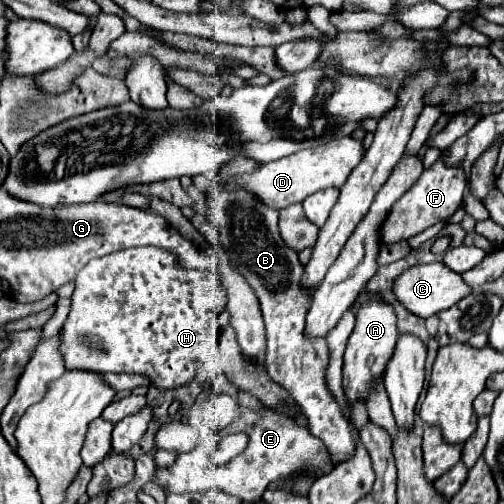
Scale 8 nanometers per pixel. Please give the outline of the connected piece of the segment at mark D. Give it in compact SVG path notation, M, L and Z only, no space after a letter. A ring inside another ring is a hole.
M339 137L325 145L303 149L289 157L265 163L259 169L255 169L253 175L249 177L237 177L237 179L227 181L227 189L249 187L249 191L257 193L257 197L261 197L261 201L265 201L267 205L273 205L275 209L283 209L291 203L303 201L307 195L319 189L327 189L327 187L339 189L347 181L351 171L363 161L363 157L365 157L363 141L357 141L353 137Z

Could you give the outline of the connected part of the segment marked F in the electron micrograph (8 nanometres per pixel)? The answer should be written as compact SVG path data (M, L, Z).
M437 159L417 179L417 185L413 185L413 189L409 189L409 193L405 193L405 197L401 197L401 201L397 201L397 205L393 205L385 225L381 229L381 233L383 233L381 241L397 243L401 239L409 239L409 237L425 231L427 227L435 225L437 221L449 219L461 203L465 185L467 185L467 179L465 179L465 171L461 167L449 167L449 165L445 165L443 159Z

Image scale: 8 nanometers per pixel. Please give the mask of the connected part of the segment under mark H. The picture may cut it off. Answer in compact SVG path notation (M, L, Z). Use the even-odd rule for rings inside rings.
M133 247L89 261L75 279L71 311L63 325L63 357L67 369L93 369L97 373L145 373L161 389L189 383L207 359L207 347L217 341L221 327L215 317L225 307L225 293L203 271L177 269L175 257L163 249Z

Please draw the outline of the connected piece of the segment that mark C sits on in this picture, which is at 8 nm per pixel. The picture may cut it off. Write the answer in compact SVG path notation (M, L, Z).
M435 261L429 265L415 265L409 267L405 273L401 273L401 277L397 277L395 281L395 293L397 299L415 315L419 317L431 317L443 309L449 309L451 305L455 305L457 301L461 301L463 297L467 297L471 293L471 287L465 283L463 275L445 267L443 263Z

